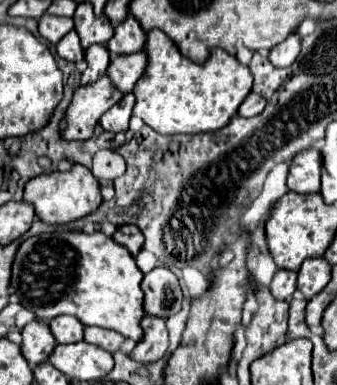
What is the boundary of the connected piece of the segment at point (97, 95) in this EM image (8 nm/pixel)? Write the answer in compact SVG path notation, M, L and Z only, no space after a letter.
M107 76L99 78L93 84L81 86L73 92L73 98L65 110L65 130L61 136L65 140L87 140L93 136L93 128L99 118L123 98L121 92L111 88Z

